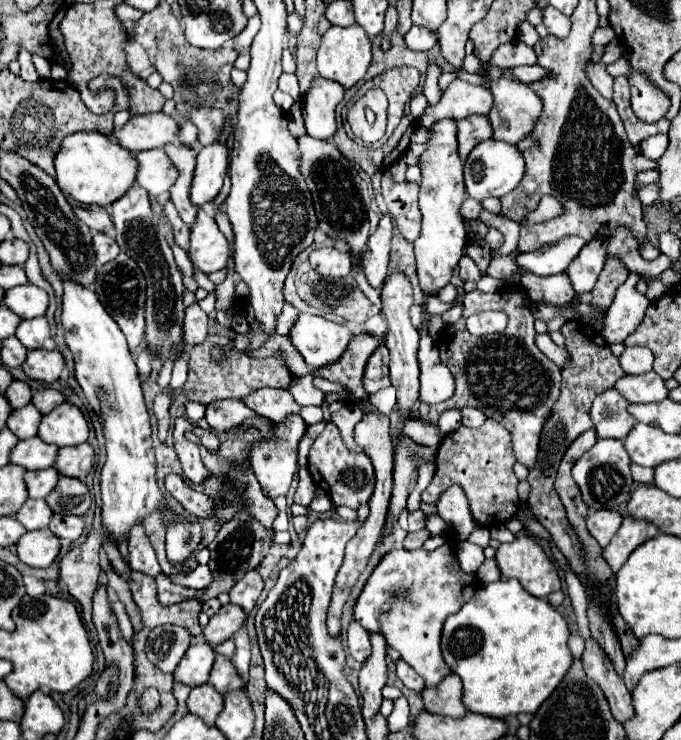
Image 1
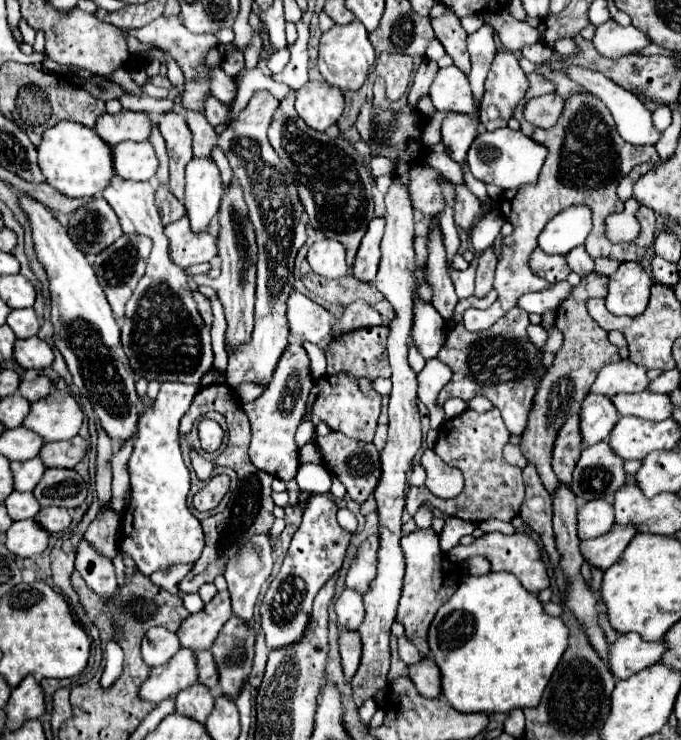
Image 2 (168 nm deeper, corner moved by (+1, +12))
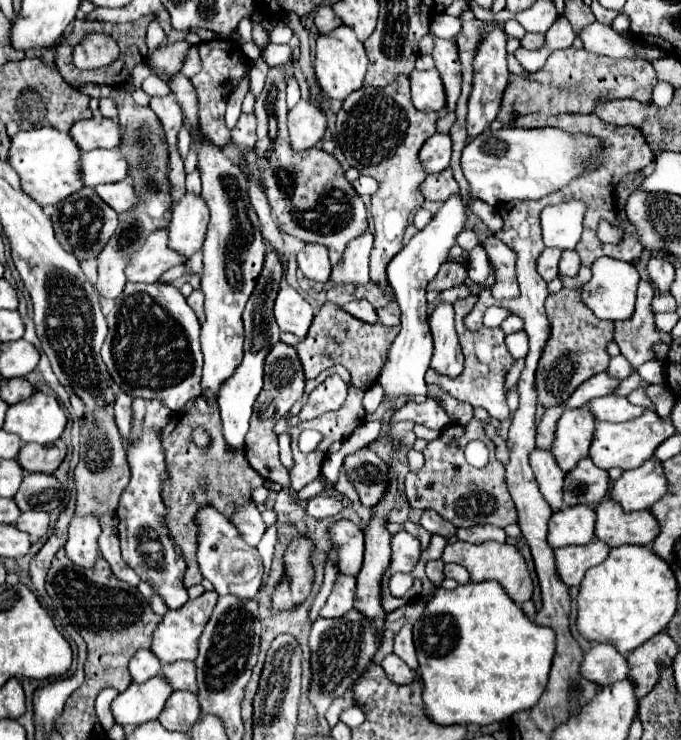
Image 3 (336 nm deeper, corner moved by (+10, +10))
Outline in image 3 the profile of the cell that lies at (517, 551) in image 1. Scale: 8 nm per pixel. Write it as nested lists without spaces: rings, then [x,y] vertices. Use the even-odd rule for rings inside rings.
[[[454,542],[448,544],[444,554],[442,554],[444,562],[456,562],[462,564],[468,572],[470,572],[470,580],[472,582],[484,582],[484,580],[496,580],[502,584],[502,588],[508,592],[508,596],[516,602],[522,604],[526,600],[532,598],[534,592],[534,584],[532,578],[528,574],[526,568],[526,560],[524,556],[518,552],[516,546],[512,544],[500,544],[500,542],[482,542],[482,544],[470,544],[470,542]]]

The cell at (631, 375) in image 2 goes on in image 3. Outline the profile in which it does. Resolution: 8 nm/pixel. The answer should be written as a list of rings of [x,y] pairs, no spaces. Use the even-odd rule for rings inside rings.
[[[600,372],[592,378],[588,378],[588,382],[580,384],[576,388],[576,392],[572,394],[572,398],[568,398],[568,402],[564,404],[566,408],[580,408],[580,406],[586,406],[592,398],[598,398],[598,396],[606,396],[606,394],[614,394],[616,388],[618,388],[620,380],[610,376],[608,372]]]

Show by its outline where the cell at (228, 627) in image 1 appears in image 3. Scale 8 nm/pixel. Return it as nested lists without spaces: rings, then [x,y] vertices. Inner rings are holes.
[[[212,590],[212,592],[204,592],[200,598],[196,600],[188,600],[184,604],[184,608],[178,608],[178,610],[168,610],[168,614],[164,614],[160,626],[156,628],[154,632],[154,638],[152,638],[152,652],[156,652],[156,656],[160,658],[160,662],[164,664],[172,664],[172,662],[178,662],[178,660],[194,660],[196,654],[198,654],[198,640],[204,632],[204,626],[208,624],[208,618],[216,606],[216,600],[218,600],[218,594]]]

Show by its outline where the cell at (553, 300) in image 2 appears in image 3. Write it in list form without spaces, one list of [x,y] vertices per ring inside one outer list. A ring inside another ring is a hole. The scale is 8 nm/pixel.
[[[494,306],[494,308],[488,308],[488,310],[486,310],[486,314],[484,314],[484,324],[486,324],[486,326],[500,326],[508,316],[510,316],[510,310],[500,308],[500,306]]]

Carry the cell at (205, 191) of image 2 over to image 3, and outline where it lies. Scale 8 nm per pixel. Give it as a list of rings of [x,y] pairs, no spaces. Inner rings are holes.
[[[186,192],[172,208],[172,222],[168,226],[172,250],[192,256],[202,248],[208,224],[208,204],[200,194]]]

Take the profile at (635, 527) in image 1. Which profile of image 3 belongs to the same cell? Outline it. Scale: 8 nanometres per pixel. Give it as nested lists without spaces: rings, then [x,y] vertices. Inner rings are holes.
[[[594,540],[584,546],[564,546],[556,550],[556,568],[560,580],[568,586],[578,586],[588,568],[604,562],[608,558],[610,546],[600,540]]]

